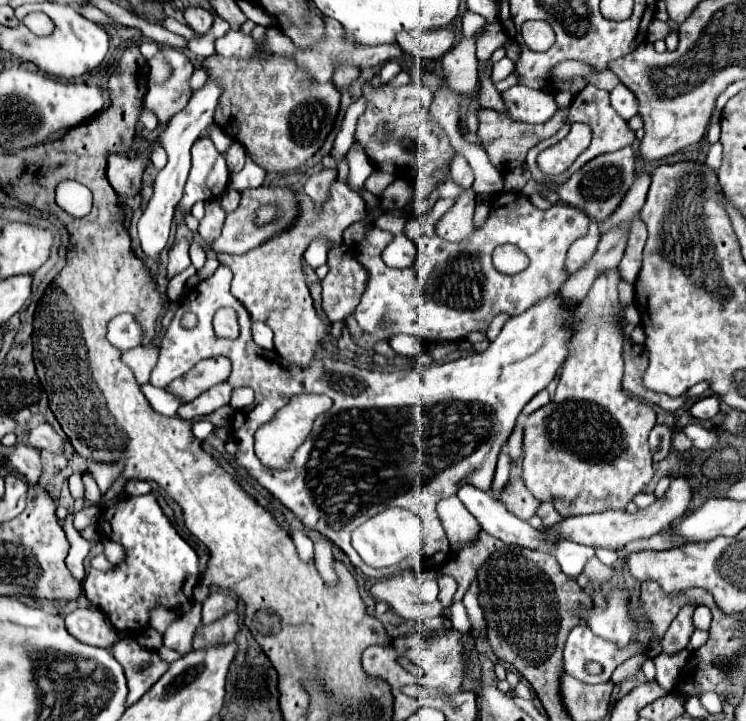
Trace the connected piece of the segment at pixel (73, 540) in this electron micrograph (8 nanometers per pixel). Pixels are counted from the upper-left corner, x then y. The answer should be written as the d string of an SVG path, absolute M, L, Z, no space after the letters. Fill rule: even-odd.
M67 514L65 516L65 524L63 524L63 530L65 530L67 540L71 544L69 556L67 556L67 566L69 566L69 570L73 570L73 576L77 580L83 580L85 578L85 566L87 566L87 560L89 560L91 544L85 538L81 538L79 532L75 530L73 526L74 514Z

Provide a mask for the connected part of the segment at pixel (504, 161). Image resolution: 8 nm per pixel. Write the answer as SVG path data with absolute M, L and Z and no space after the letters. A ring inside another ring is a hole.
M567 108L565 110L559 110L551 120L549 124L545 122L545 126L525 126L525 122L513 122L513 118L507 118L505 114L499 114L492 109L481 109L477 113L479 122L479 128L477 134L479 136L479 142L481 142L481 148L487 152L491 164L501 170L503 174L507 174L509 170L515 170L519 166L525 164L525 156L529 152L529 148L533 148L537 142L553 136L561 124L565 122L567 118Z

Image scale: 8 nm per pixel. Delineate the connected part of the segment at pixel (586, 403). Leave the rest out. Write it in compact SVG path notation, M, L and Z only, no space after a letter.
M617 270L601 274L585 300L579 302L573 322L569 326L569 356L561 366L561 376L553 400L533 412L525 420L525 446L523 446L523 482L529 492L539 500L553 502L555 510L563 516L593 514L605 510L623 510L635 494L643 492L653 480L653 460L649 452L649 432L655 426L655 410L635 398L629 398L621 388L623 378L623 334L621 334L621 304L617 298L617 284L621 276Z

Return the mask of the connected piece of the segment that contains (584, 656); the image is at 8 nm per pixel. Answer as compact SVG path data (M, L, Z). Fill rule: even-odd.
M575 626L567 638L565 644L565 672L579 678L587 684L599 684L607 682L613 674L613 670L637 654L639 644L629 644L627 648L619 650L617 646L603 642L599 636L595 636L587 626ZM587 662L601 662L603 672L601 674L589 674L585 670Z

